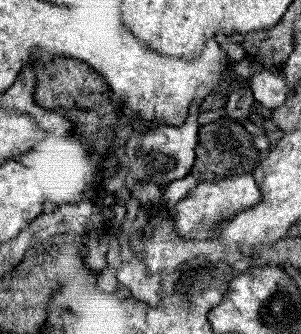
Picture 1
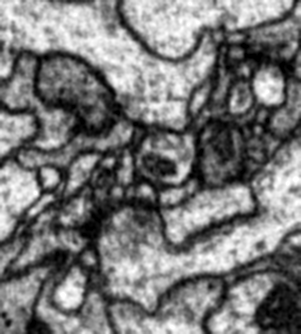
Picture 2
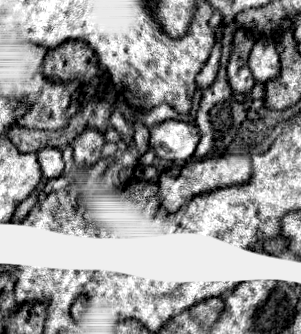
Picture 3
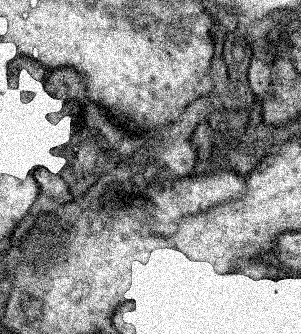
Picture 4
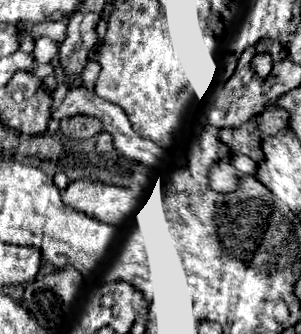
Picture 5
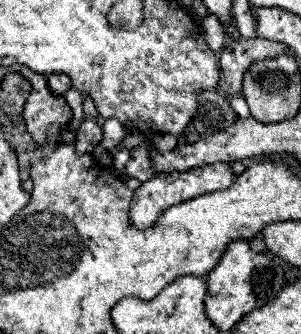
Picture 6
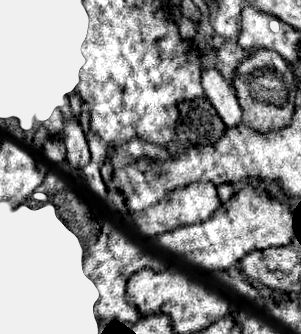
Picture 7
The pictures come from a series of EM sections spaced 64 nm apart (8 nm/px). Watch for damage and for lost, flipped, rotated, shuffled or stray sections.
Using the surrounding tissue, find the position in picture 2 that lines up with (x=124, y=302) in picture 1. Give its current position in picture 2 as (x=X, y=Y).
(x=118, y=302)

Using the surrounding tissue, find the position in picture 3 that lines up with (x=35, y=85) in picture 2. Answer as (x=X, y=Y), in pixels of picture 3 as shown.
(x=37, y=69)

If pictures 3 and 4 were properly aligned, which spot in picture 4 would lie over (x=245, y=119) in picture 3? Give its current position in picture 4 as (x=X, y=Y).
(x=244, y=135)

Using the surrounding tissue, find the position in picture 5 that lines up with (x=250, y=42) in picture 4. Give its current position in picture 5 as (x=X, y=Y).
(x=53, y=53)

